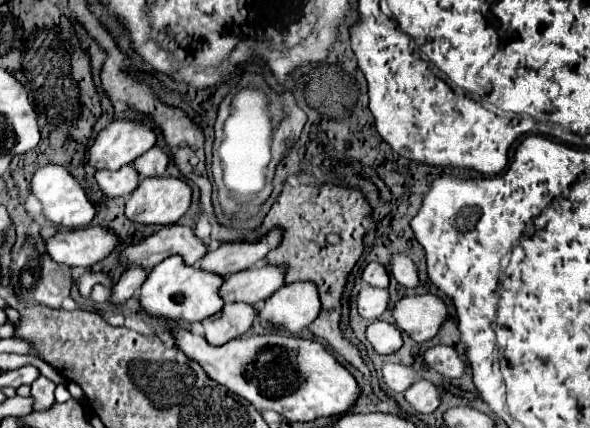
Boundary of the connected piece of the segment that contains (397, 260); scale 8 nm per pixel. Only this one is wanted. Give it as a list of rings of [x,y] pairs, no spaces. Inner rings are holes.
[[[394,254],[392,256],[392,274],[406,288],[416,288],[418,282],[420,282],[416,264],[404,254]]]

